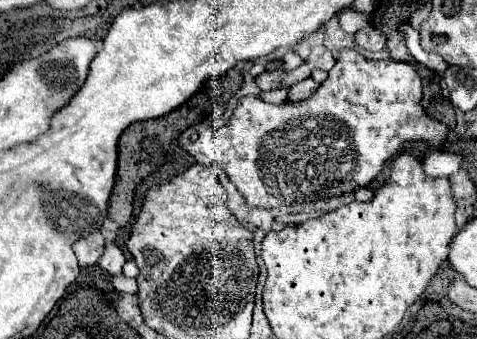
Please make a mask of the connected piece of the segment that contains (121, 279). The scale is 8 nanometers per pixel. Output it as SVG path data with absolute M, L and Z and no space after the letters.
M118 274L118 276L112 276L110 278L112 286L120 292L128 292L128 294L136 294L138 292L138 286L136 286L136 278L126 278L124 274Z

